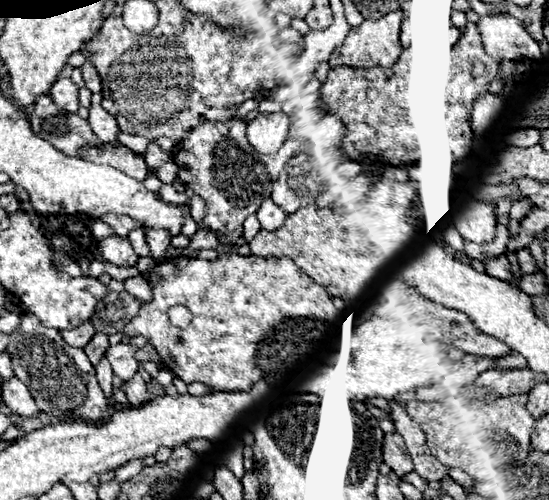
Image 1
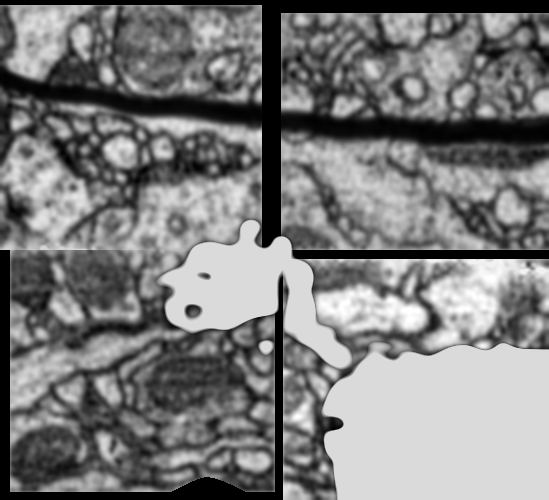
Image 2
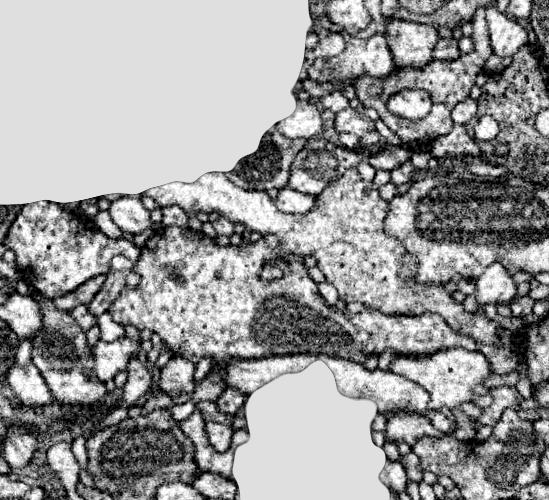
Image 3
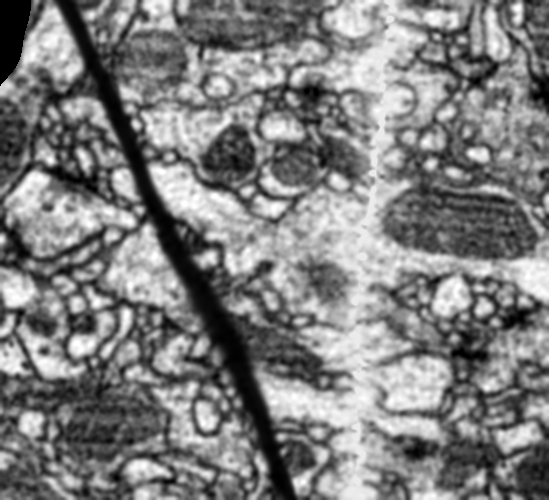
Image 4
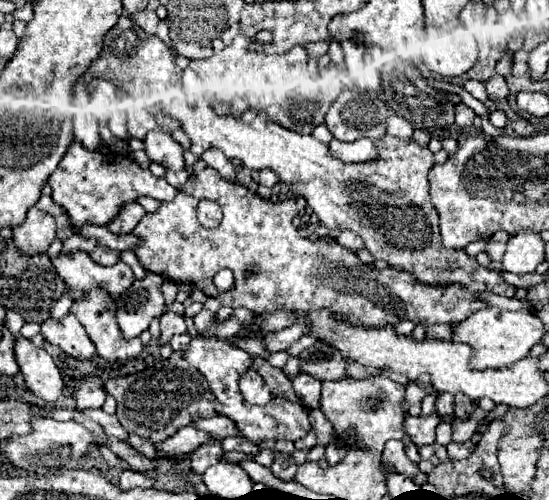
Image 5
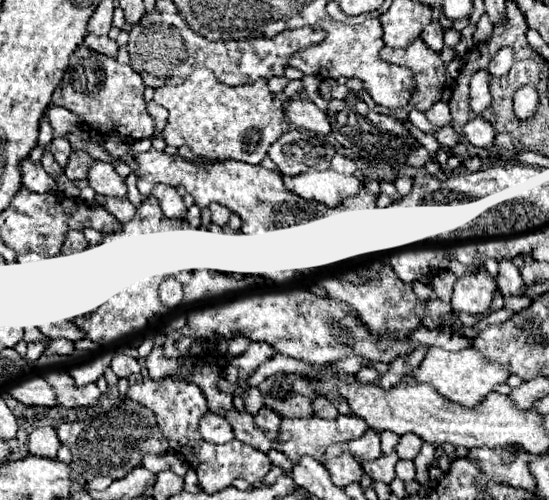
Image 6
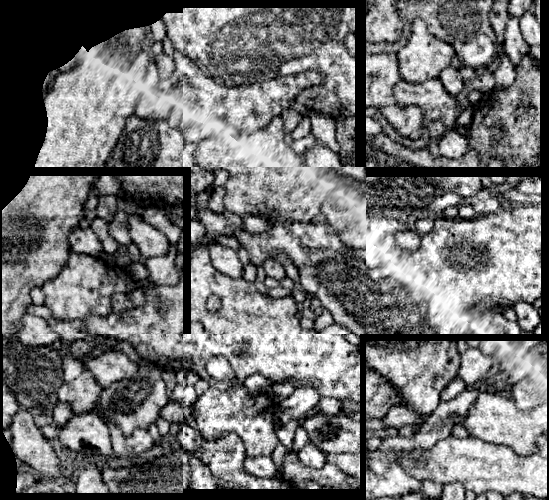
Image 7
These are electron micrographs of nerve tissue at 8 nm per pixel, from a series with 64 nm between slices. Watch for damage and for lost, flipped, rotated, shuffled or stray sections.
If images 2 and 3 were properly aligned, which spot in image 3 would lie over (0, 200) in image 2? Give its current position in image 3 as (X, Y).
(9, 257)

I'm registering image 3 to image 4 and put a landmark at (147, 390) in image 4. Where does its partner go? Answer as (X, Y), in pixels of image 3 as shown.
(161, 417)

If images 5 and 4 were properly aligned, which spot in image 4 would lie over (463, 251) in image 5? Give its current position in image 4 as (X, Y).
(382, 297)

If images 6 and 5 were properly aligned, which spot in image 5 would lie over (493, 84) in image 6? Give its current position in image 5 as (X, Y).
(548, 60)

